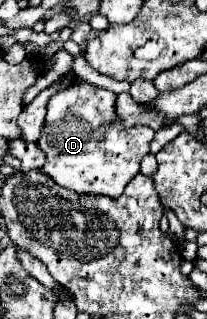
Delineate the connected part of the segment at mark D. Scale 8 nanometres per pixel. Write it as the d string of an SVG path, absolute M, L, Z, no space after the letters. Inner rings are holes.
M79 80L49 100L43 136L39 138L39 146L47 154L47 162L41 170L47 172L47 176L51 176L59 186L77 194L103 194L119 198L129 180L139 172L139 162L149 152L155 132L149 126L125 130L115 116L116 97L111 91ZM109 120L115 124L105 130L102 125Z

